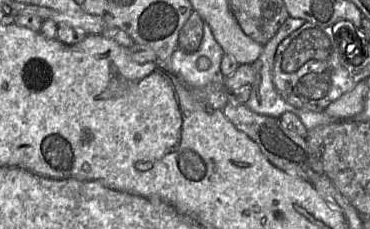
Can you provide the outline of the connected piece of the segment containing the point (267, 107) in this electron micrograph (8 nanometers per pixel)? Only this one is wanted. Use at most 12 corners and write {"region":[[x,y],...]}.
{"region":[[288,17],[251,64],[255,78],[245,103],[253,112],[280,118],[295,107],[273,83],[280,42],[306,21]]}

